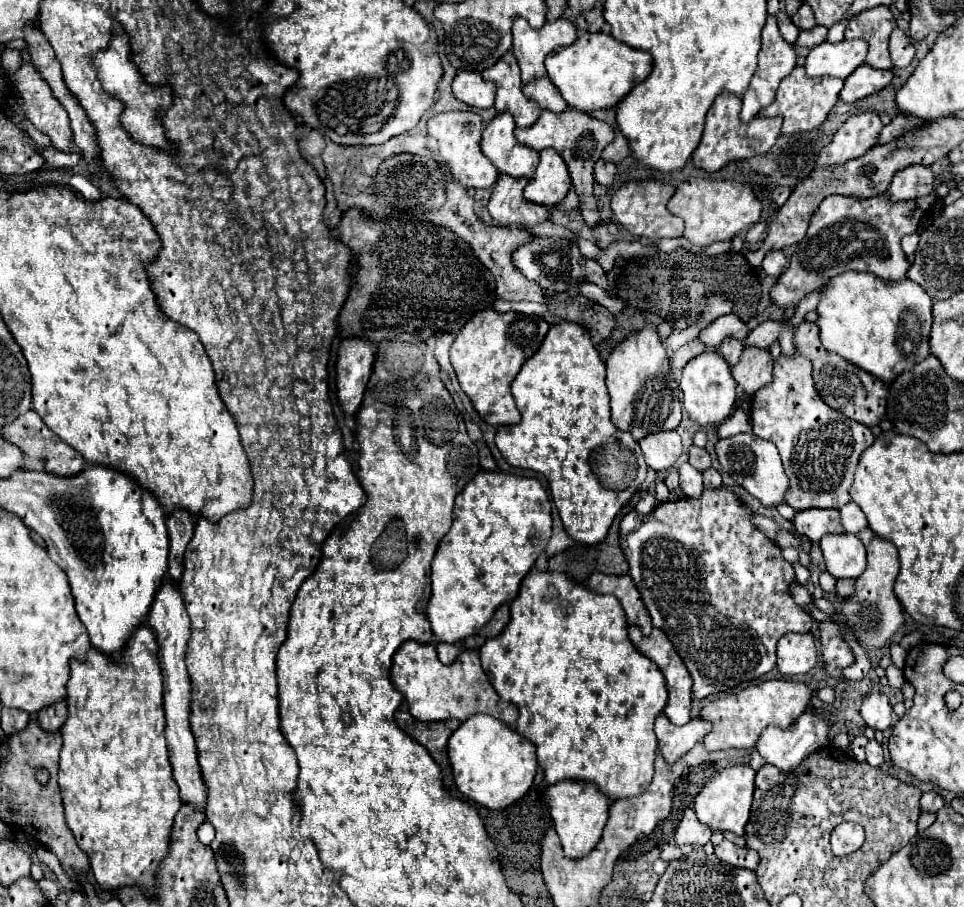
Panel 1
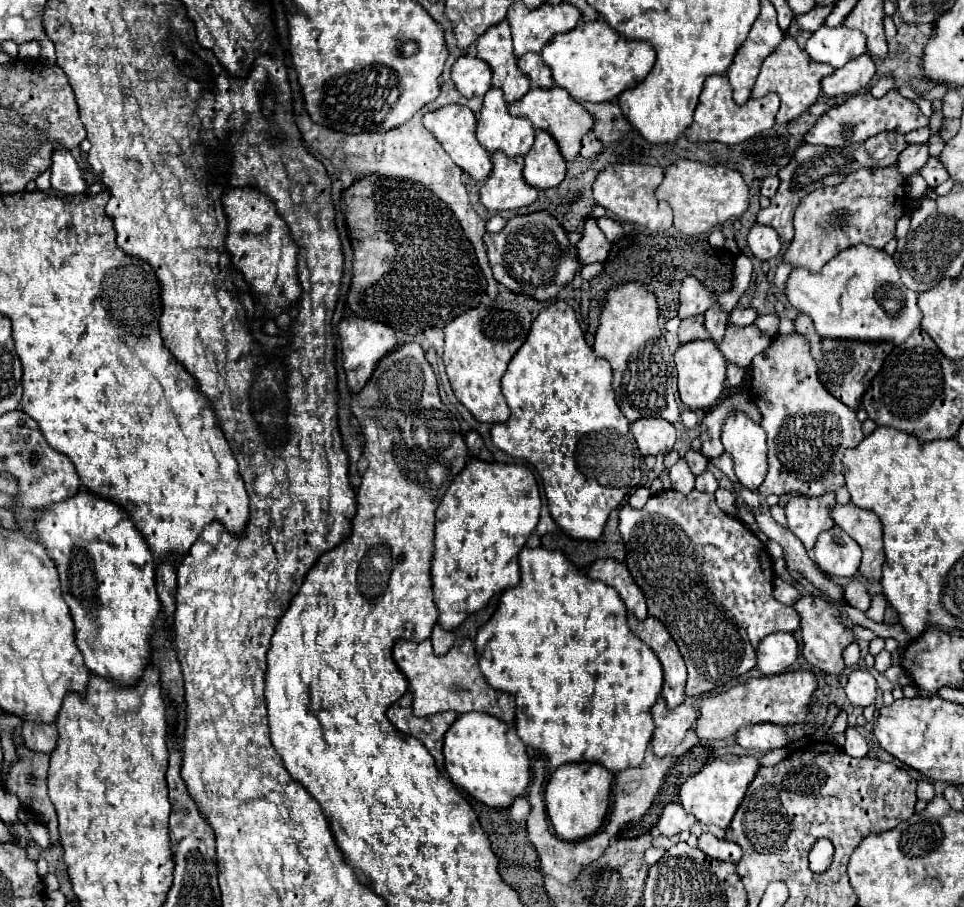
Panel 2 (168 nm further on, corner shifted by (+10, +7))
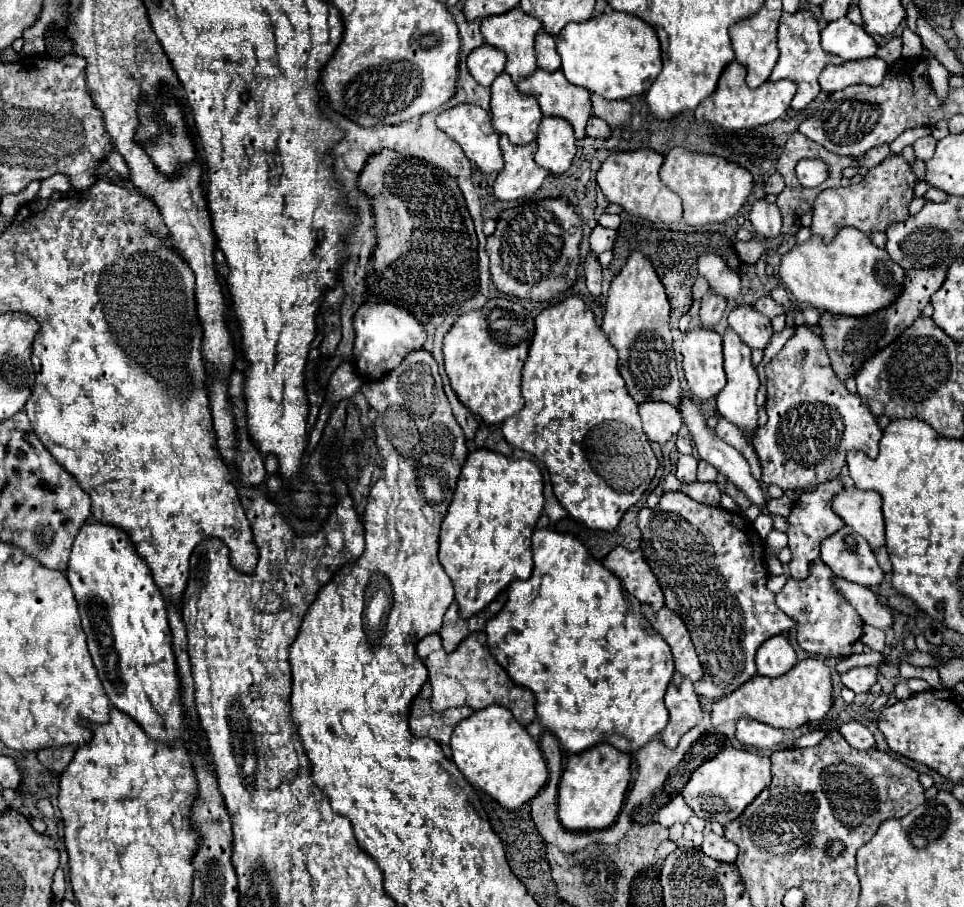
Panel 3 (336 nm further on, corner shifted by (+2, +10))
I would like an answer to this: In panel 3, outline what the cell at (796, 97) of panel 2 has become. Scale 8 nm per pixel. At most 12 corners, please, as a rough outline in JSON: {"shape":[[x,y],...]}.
{"shape":[[811,12],[783,14],[779,60],[769,76],[791,80],[793,110],[821,92],[819,74],[843,64],[819,44]]}

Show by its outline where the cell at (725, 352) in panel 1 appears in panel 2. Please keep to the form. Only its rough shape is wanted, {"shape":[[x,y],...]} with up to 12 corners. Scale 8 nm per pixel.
{"shape":[[719,303],[705,311],[705,327],[713,343],[725,335],[727,313]]}

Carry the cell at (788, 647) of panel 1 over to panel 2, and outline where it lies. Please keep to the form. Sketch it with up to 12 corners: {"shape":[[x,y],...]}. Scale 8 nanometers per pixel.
{"shape":[[771,633],[755,655],[761,675],[777,675],[797,659],[791,633]]}

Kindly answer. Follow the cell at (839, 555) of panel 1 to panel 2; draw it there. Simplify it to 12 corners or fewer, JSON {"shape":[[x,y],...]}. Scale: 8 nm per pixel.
{"shape":[[835,525],[817,537],[815,563],[853,579],[861,549]]}

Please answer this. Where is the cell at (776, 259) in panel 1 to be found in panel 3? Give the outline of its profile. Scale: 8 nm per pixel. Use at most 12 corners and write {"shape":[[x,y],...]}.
{"shape":[[757,200],[749,220],[765,240],[781,236],[777,204]]}

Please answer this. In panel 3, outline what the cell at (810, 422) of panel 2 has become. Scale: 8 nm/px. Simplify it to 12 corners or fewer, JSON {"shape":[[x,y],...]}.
{"shape":[[797,326],[767,364],[763,482],[837,478],[877,456],[875,416]]}

